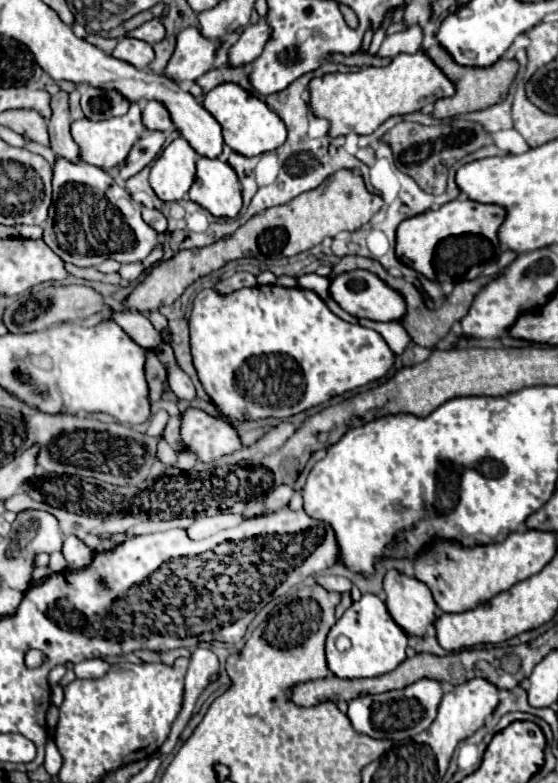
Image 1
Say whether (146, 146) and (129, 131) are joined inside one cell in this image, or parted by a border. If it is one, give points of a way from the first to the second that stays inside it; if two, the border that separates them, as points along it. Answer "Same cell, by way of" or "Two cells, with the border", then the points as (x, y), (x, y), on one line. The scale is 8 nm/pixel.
Two cells, with the border (115, 171), (126, 160), (132, 146), (143, 136), (146, 130)

